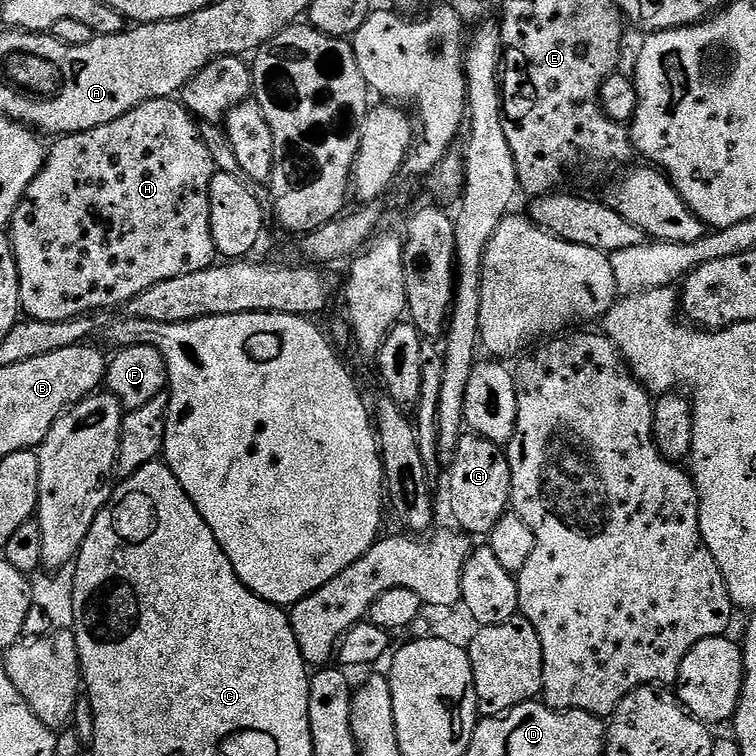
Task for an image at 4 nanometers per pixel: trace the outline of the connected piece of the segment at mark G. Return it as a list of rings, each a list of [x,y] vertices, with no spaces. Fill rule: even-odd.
[[[475,434],[461,435],[448,472],[448,496],[452,499],[452,516],[469,537],[487,537],[509,511],[512,503],[512,475],[507,451],[501,445]]]

